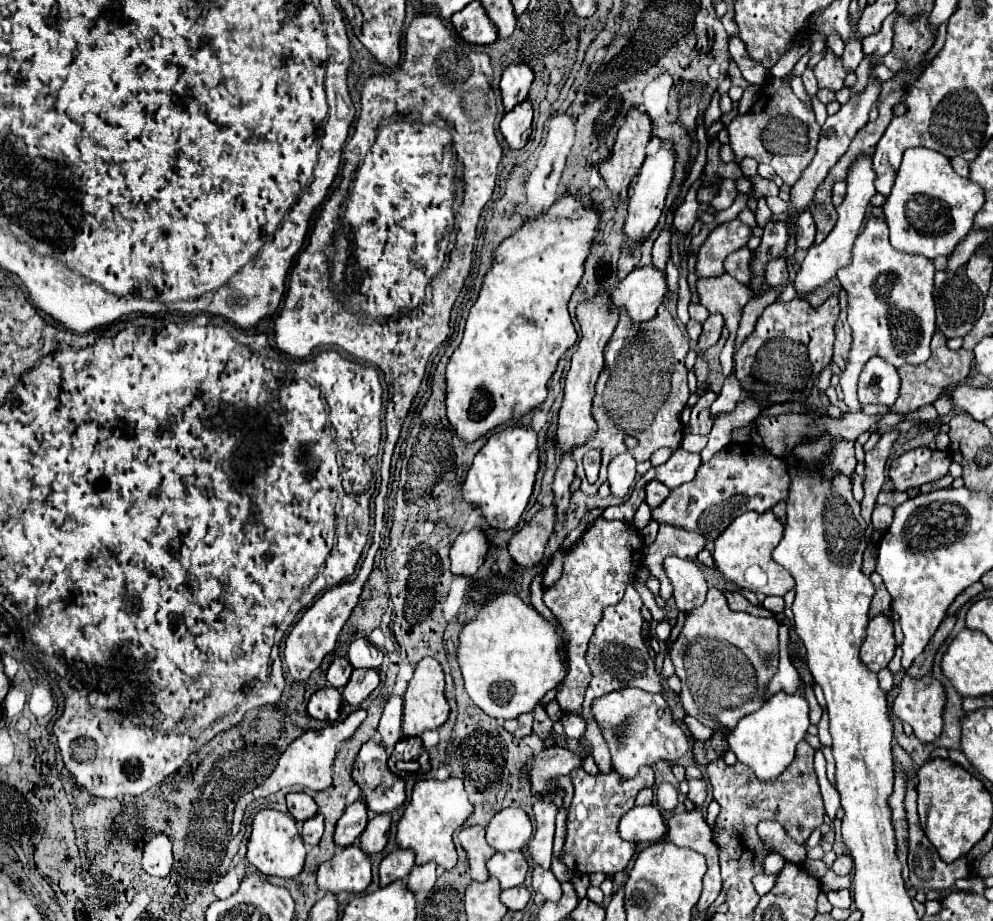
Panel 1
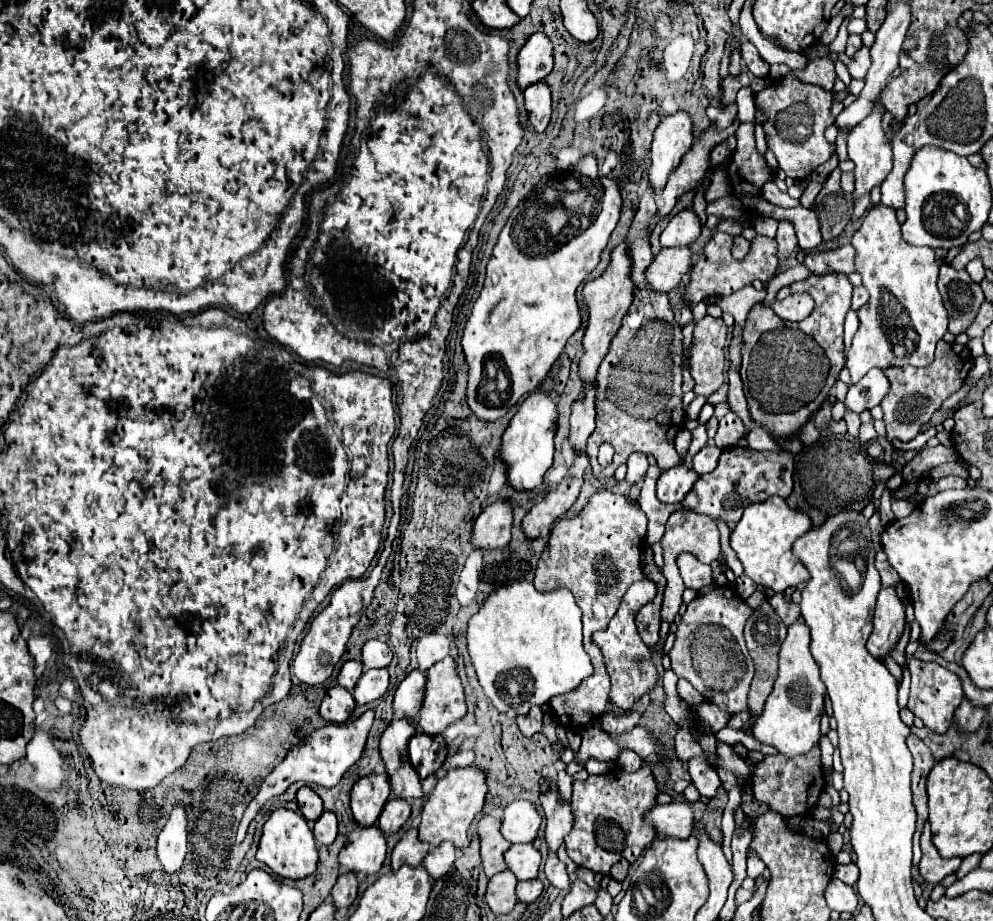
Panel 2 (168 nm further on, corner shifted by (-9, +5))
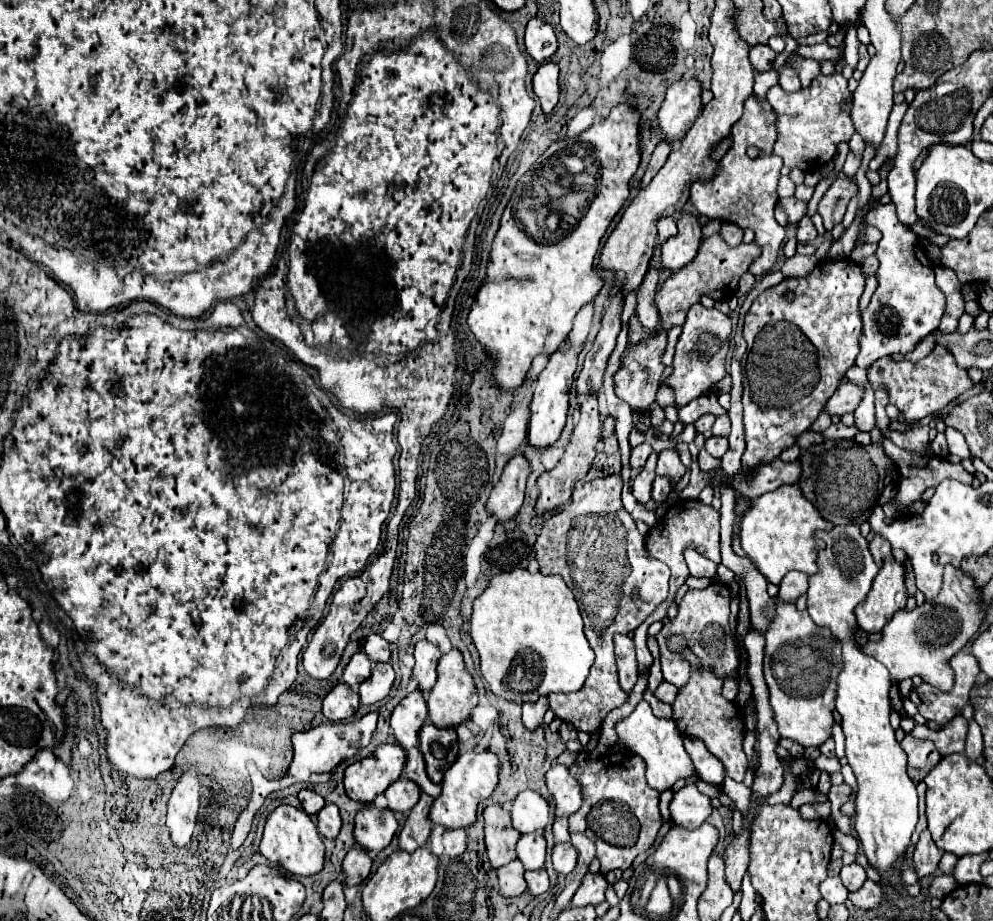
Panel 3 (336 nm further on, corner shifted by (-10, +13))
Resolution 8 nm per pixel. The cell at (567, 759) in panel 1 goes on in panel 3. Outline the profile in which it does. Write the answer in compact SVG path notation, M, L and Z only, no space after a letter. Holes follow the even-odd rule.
M641 701L627 719L615 723L615 731L617 731L619 743L623 743L627 749L635 751L645 759L645 777L653 789L657 791L671 789L677 779L685 779L695 773L693 763L683 747L683 735L679 733L677 725L673 725L671 719L655 717L647 701Z

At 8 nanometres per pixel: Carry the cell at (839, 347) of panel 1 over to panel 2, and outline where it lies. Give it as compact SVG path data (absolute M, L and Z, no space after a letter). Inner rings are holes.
M864 285L854 287L851 300L851 310L857 311L868 301L868 291Z

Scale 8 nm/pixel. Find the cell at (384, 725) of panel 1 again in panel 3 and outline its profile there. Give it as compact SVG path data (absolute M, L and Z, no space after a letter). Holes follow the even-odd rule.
M419 641L415 645L415 667L413 667L413 679L417 681L417 689L421 693L431 691L431 687L437 681L437 663L439 663L441 651L427 643L427 641Z

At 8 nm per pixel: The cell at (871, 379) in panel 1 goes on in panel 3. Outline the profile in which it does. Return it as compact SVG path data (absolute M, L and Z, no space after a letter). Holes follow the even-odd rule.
M841 383L839 389L833 393L833 397L827 401L825 409L831 415L845 415L853 413L863 399L863 387L855 383Z

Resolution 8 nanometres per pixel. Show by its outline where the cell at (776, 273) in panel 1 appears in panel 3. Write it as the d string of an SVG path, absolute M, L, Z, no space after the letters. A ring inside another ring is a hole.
M789 197L789 199L779 199L779 203L783 205L787 217L789 217L789 225L797 225L801 221L801 217L805 215L807 211L807 203L803 201L797 201L795 197Z

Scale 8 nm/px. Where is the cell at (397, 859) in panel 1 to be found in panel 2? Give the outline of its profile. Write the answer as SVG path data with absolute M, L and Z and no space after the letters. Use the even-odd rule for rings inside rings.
M410 829L404 833L404 837L398 841L398 845L392 851L392 869L398 871L402 865L418 867L428 851L430 843L418 839L418 829Z

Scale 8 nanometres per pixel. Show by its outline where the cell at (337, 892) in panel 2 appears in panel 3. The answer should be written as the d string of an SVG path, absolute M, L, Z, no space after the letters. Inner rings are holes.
M351 849L343 859L345 887L355 887L367 879L371 873L371 857L363 849Z

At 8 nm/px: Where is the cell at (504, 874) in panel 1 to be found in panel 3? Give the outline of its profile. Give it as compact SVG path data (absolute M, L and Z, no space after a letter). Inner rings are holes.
M527 833L521 835L517 841L517 859L523 863L523 867L529 869L541 869L545 865L545 837L541 833Z

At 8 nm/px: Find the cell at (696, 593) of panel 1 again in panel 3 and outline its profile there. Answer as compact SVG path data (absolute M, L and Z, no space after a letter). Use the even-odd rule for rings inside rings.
M687 549L687 551L685 551L685 561L687 561L687 565L689 565L691 577L709 577L709 579L715 577L717 563L713 563L711 559L699 555L695 549Z

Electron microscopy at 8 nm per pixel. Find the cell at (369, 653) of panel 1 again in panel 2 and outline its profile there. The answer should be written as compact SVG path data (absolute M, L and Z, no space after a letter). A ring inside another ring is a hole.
M370 639L362 647L362 663L364 669L374 669L374 667L388 667L392 661L392 651L384 641Z

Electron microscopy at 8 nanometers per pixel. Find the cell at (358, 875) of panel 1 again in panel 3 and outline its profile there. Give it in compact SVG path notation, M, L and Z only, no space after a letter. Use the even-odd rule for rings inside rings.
M365 807L365 809L361 809L361 811L357 813L357 817L355 817L355 831L353 831L353 833L355 833L355 841L357 841L357 845L359 845L363 851L367 851L371 857L377 855L379 851L383 851L383 849L391 843L395 831L397 831L397 819L395 819L395 815L393 815L389 809L379 811L379 809L375 809L375 807Z

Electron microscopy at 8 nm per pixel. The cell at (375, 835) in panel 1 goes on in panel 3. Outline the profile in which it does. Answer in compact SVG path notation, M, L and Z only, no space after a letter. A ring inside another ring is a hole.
M397 779L393 785L389 785L389 789L385 791L385 797L393 813L405 813L405 811L411 811L413 805L419 801L419 793L421 791L413 781Z

